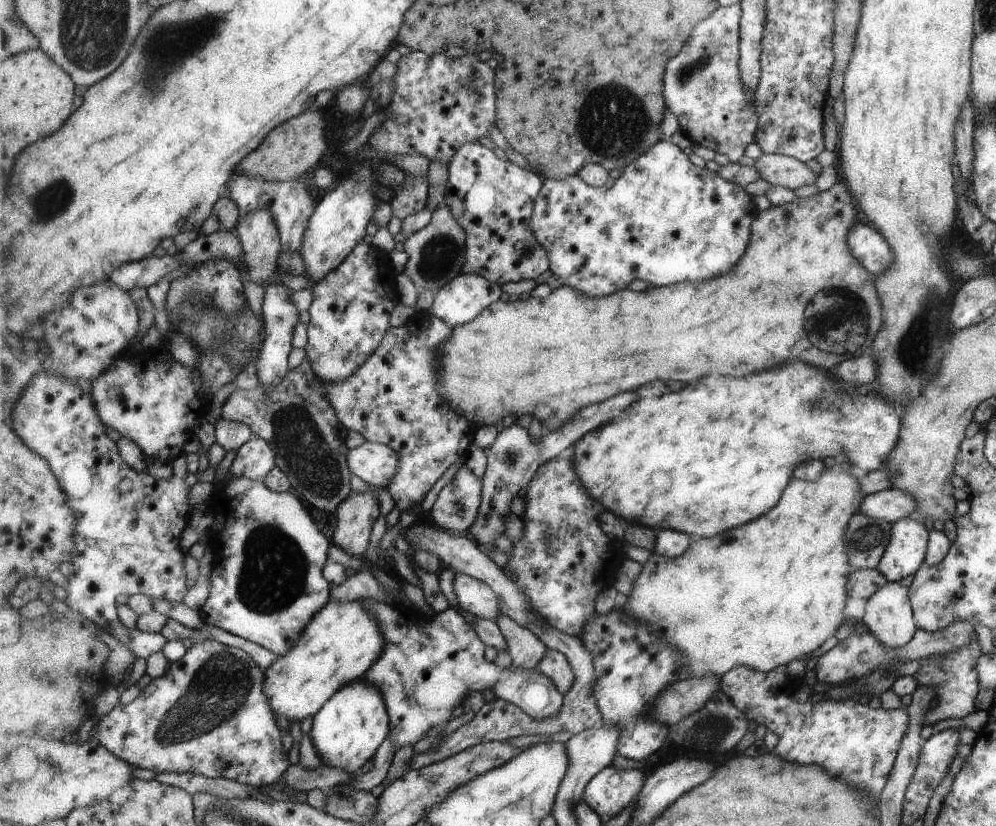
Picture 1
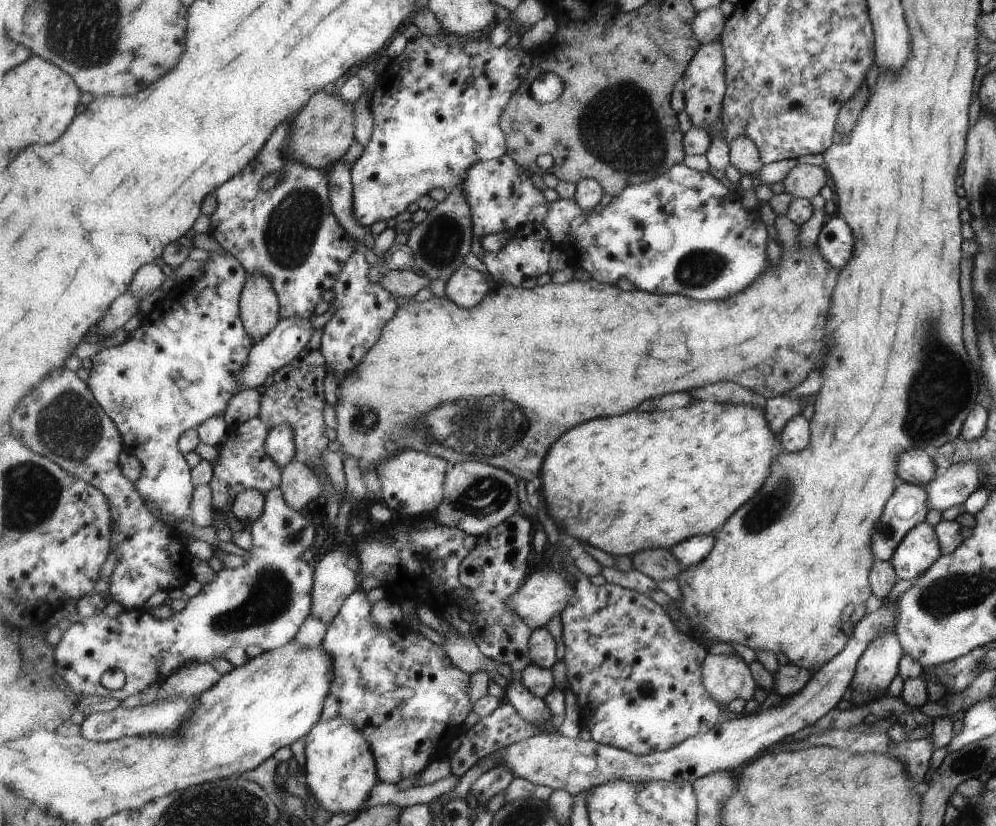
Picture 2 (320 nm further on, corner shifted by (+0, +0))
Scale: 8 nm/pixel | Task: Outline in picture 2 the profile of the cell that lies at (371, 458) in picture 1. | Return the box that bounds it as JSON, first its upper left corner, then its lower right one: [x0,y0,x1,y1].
[374,448,452,520]

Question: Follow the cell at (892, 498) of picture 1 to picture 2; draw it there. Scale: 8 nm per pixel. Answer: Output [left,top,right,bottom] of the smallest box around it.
[927,460,979,513]

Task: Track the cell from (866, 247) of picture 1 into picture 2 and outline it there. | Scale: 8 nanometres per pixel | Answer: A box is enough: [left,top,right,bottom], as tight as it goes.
[814,216,851,268]

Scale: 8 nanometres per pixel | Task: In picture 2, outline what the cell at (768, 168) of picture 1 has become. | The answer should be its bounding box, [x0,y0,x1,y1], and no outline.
[783,164,827,199]

